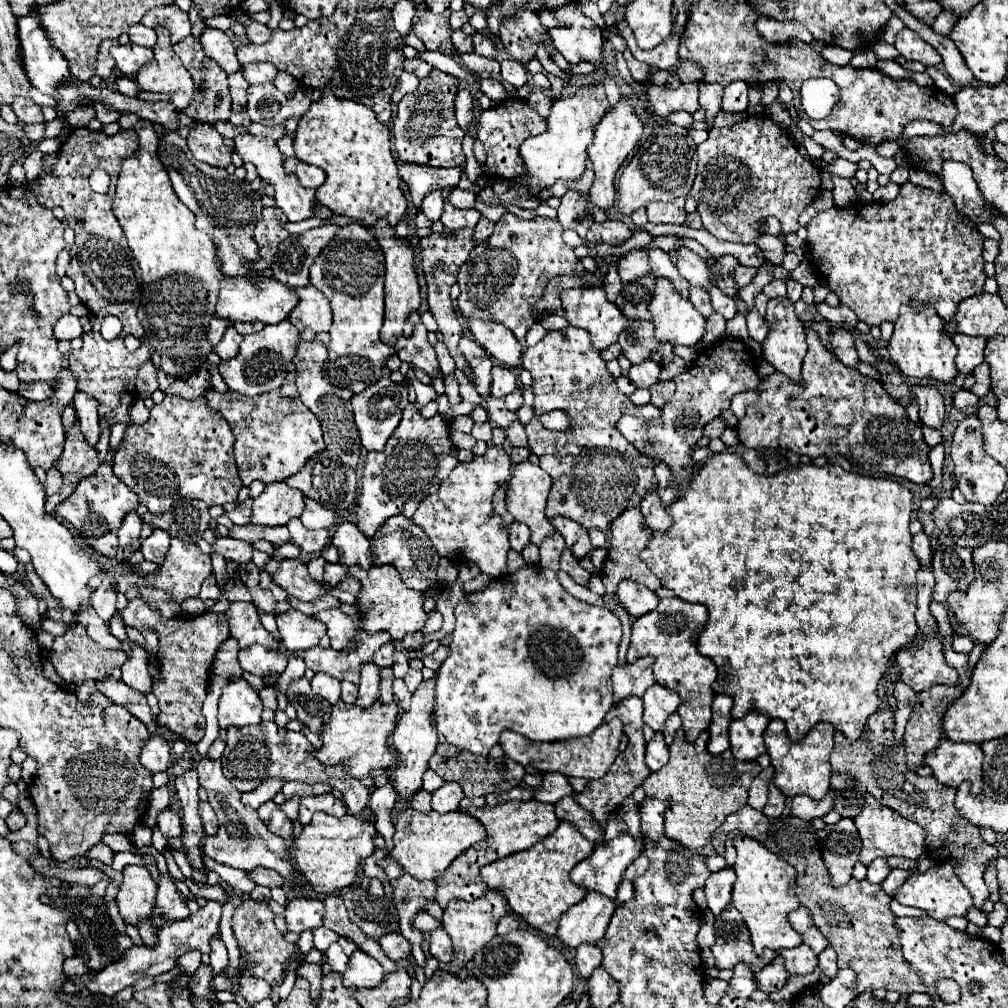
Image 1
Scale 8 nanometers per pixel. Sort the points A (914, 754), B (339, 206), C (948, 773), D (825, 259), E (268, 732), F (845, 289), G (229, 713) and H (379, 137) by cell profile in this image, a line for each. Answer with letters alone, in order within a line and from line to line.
A
B H
C
D F
E
G

